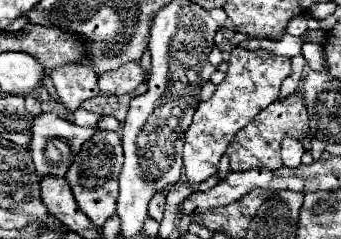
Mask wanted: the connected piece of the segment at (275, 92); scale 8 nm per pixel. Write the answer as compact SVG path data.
M240 46L232 48L230 52L230 66L226 72L226 78L216 86L216 92L212 94L212 98L208 102L202 102L192 118L192 124L186 132L186 140L184 140L184 170L186 170L186 178L188 178L188 186L198 192L200 182L208 180L216 170L218 170L218 162L222 158L222 154L226 152L228 144L232 142L234 134L238 130L242 130L250 120L254 120L254 116L266 108L270 102L276 102L280 96L280 84L282 80L290 74L290 58L286 56L276 56L272 52L266 50L244 50Z

